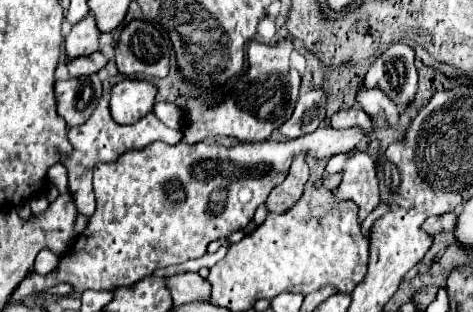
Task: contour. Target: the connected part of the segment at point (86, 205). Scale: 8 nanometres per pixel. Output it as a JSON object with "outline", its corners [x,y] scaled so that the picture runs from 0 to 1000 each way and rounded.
{"outline":[[[216,311],[203,356],[195,362],[195,375],[165,401],[165,407],[148,407],[144,420],[144,446],[156,465],[156,490],[144,497],[144,510],[131,510],[131,522],[144,542],[144,593],[148,593],[148,625],[165,663],[165,683],[190,696],[195,676],[203,670],[203,638],[199,638],[197,599],[197,548],[207,522],[241,522],[262,484],[271,478],[288,478],[288,471],[309,471],[326,452],[342,452],[355,465],[372,465],[385,452],[385,420],[359,413],[351,407],[326,362],[313,362],[304,381],[296,381],[283,401],[249,401],[237,375],[233,375],[233,349],[228,349],[228,311]]]}

